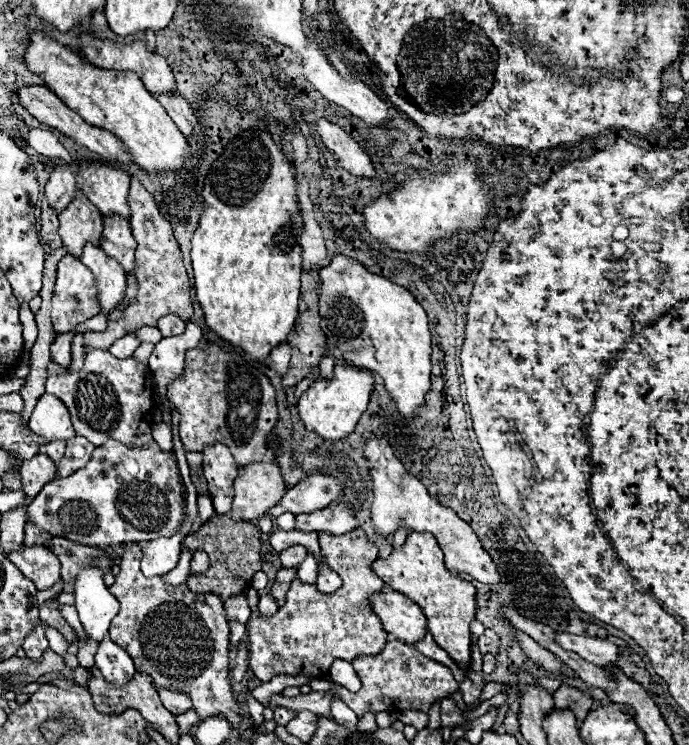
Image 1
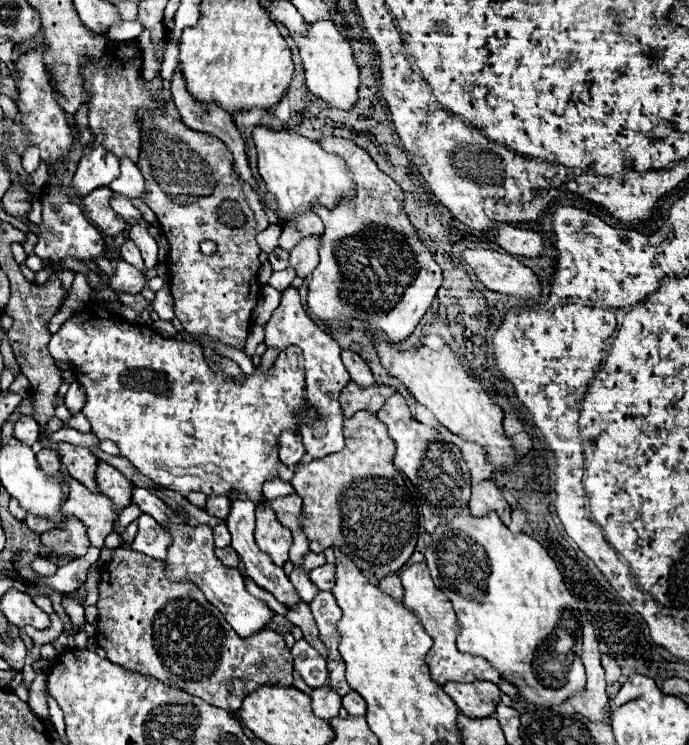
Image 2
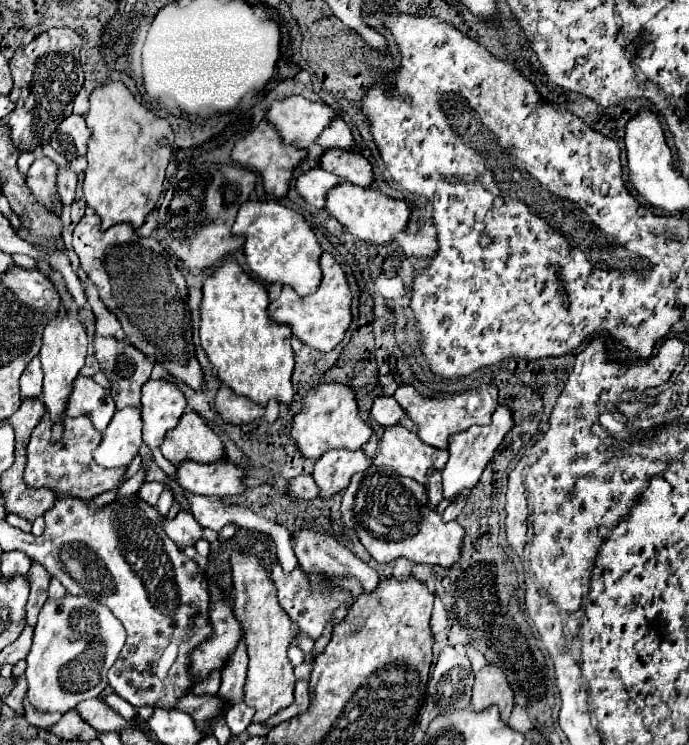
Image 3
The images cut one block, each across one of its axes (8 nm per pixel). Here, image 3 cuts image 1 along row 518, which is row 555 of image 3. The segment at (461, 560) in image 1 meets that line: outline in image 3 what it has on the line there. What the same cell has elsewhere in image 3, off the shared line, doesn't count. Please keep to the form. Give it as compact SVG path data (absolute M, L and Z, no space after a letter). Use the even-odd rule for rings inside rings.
M370 466L354 474L342 496L340 512L344 524L356 530L370 556L382 564L408 558L414 564L452 568L460 560L464 528L458 522L442 522L440 514L428 508L426 488L390 468Z

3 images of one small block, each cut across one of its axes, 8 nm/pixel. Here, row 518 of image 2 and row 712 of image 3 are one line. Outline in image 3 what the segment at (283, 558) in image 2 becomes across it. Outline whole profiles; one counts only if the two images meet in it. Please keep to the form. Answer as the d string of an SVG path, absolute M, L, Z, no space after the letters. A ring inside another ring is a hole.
M240 552L240 556L232 556L232 580L234 580L234 612L238 622L244 628L244 638L248 644L248 656L250 656L250 664L248 664L248 680L244 686L244 702L252 708L256 708L256 714L252 718L252 722L266 722L270 716L274 716L278 710L290 706L294 702L294 684L296 684L296 676L294 676L294 666L290 664L286 650L290 646L290 642L294 640L296 632L294 632L294 622L290 620L290 616L282 610L282 606L278 604L276 598L276 586L270 580L270 574L264 566L264 562L254 554L254 552Z

